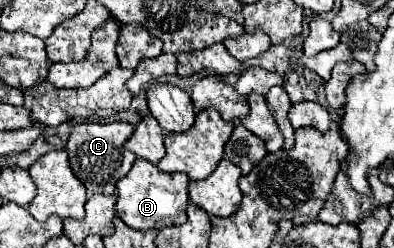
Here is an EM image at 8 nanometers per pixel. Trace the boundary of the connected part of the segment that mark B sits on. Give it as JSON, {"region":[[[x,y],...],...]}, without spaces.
{"region":[[[136,159],[130,173],[116,185],[116,213],[132,229],[162,229],[166,225],[182,225],[188,205],[186,173],[164,173],[154,163]]]}

